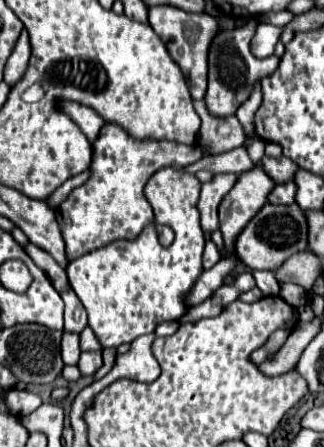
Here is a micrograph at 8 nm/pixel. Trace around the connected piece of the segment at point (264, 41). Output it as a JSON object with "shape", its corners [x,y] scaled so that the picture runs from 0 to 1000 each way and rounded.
{"shape":[[[799,54],[793,72],[787,72],[781,89],[775,89],[775,116],[781,116],[781,125],[793,125],[793,130],[836,125],[849,116],[849,98],[867,85],[867,72],[873,72],[873,63],[861,63],[861,58]]]}

